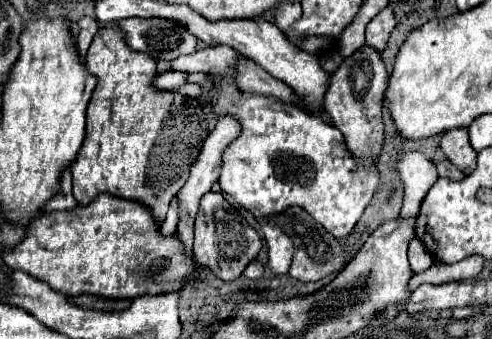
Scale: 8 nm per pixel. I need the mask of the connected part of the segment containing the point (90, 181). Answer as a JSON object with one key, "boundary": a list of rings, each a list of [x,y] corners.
{"boundary":[[[103,26],[95,34],[85,64],[99,78],[91,102],[87,106],[87,134],[79,150],[79,156],[71,164],[73,196],[79,204],[89,204],[99,194],[111,194],[117,198],[137,200],[151,208],[153,216],[163,222],[169,200],[187,182],[189,170],[201,152],[205,138],[209,136],[209,122],[199,98],[191,98],[173,90],[159,90],[153,86],[157,76],[157,60],[145,52],[129,48],[125,32],[117,26]]]}

